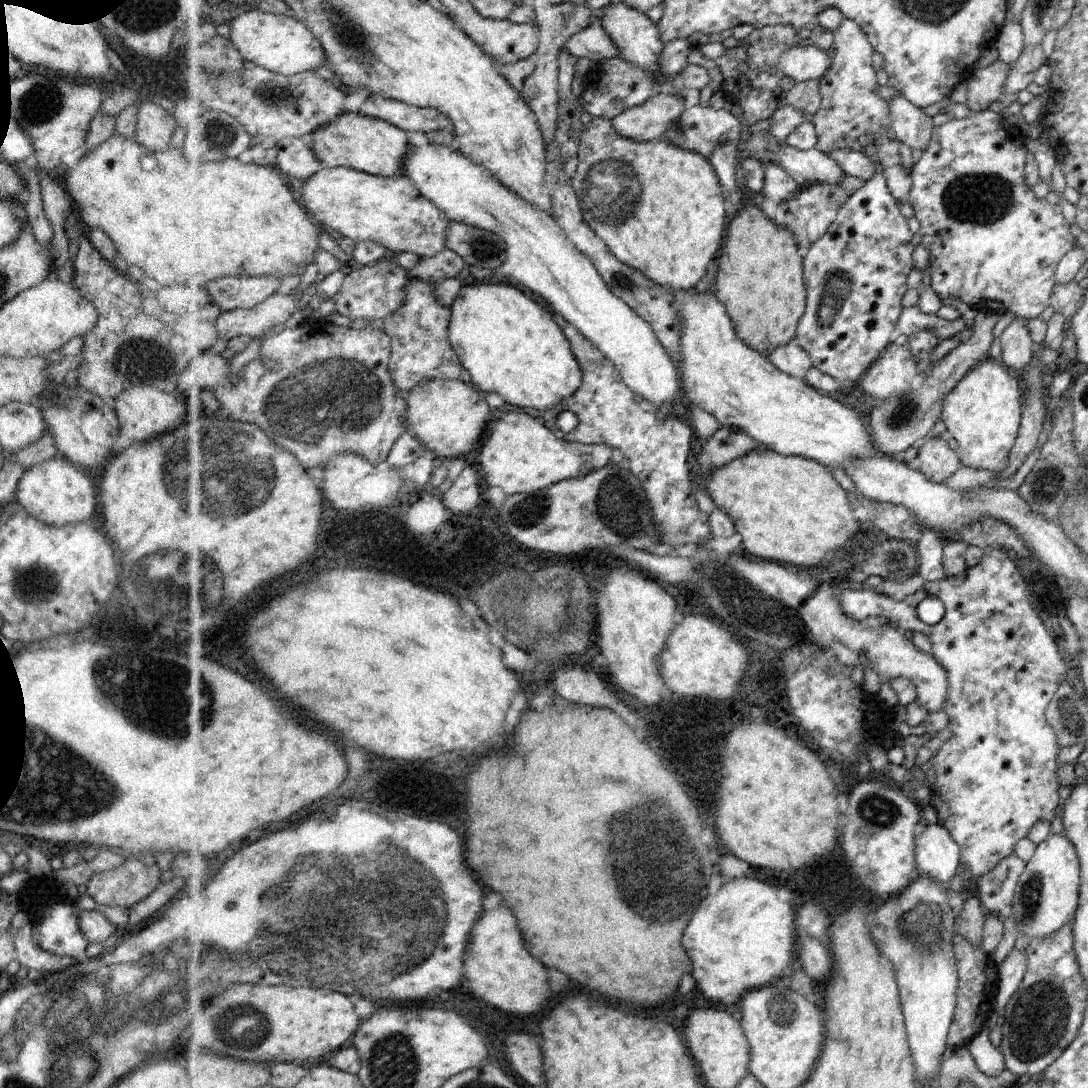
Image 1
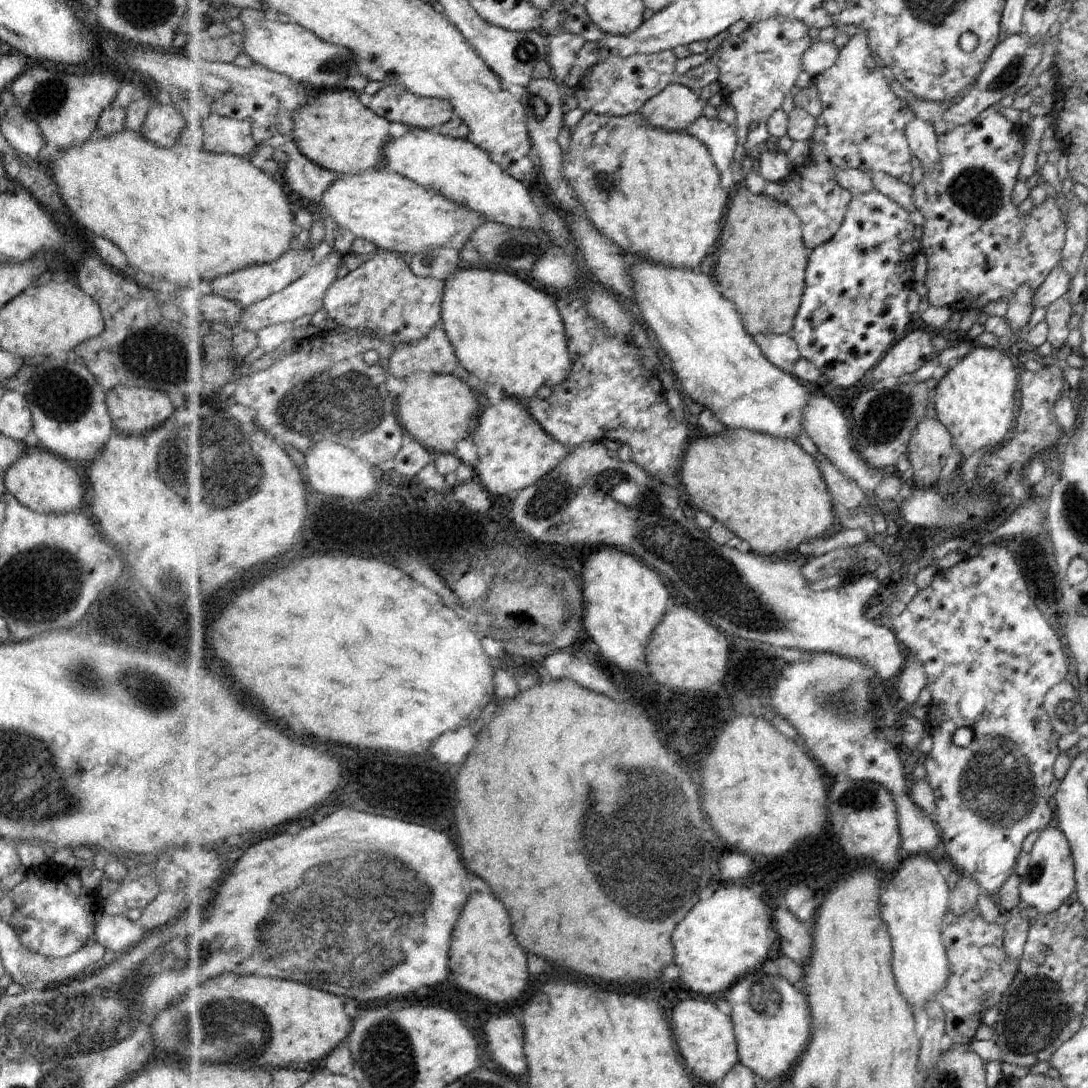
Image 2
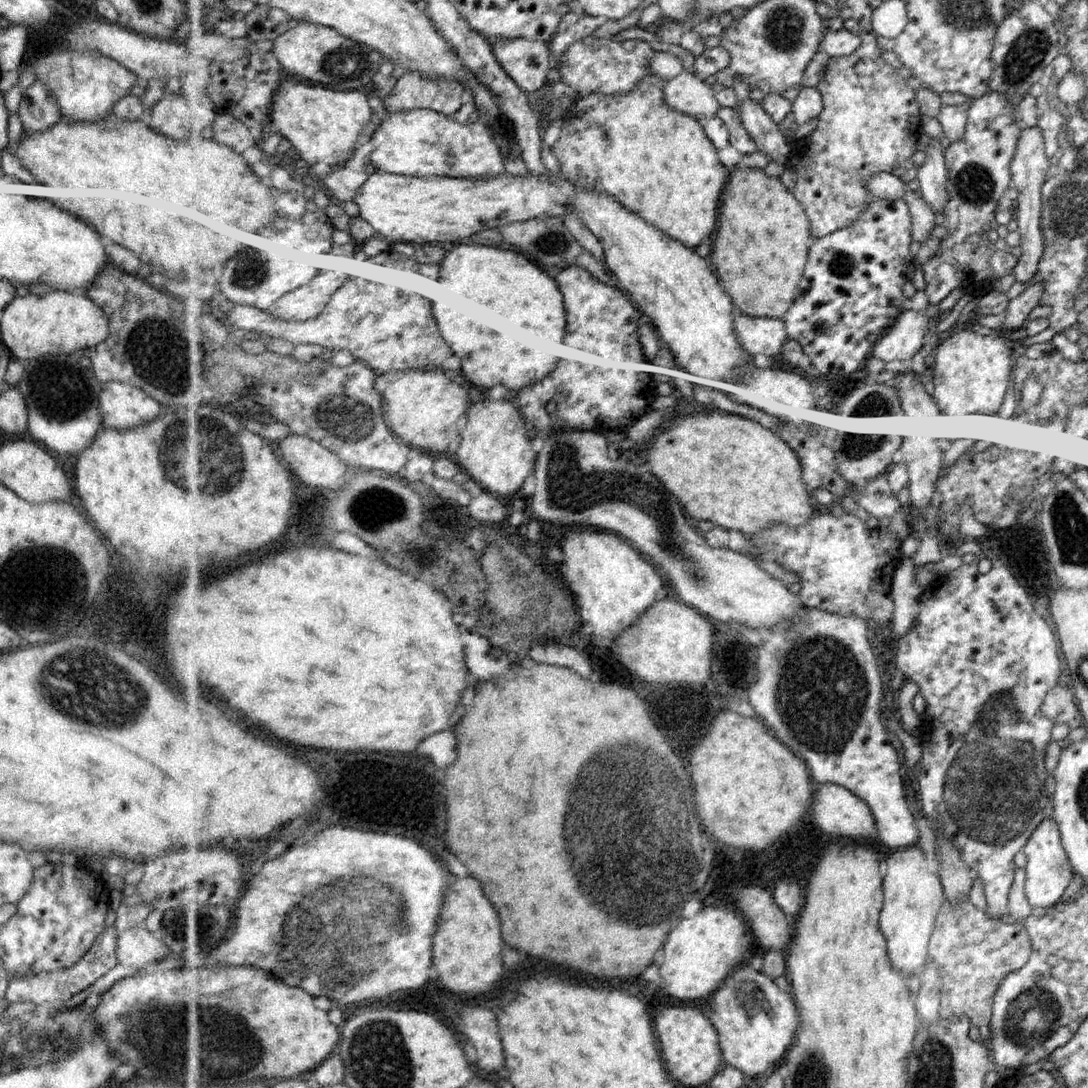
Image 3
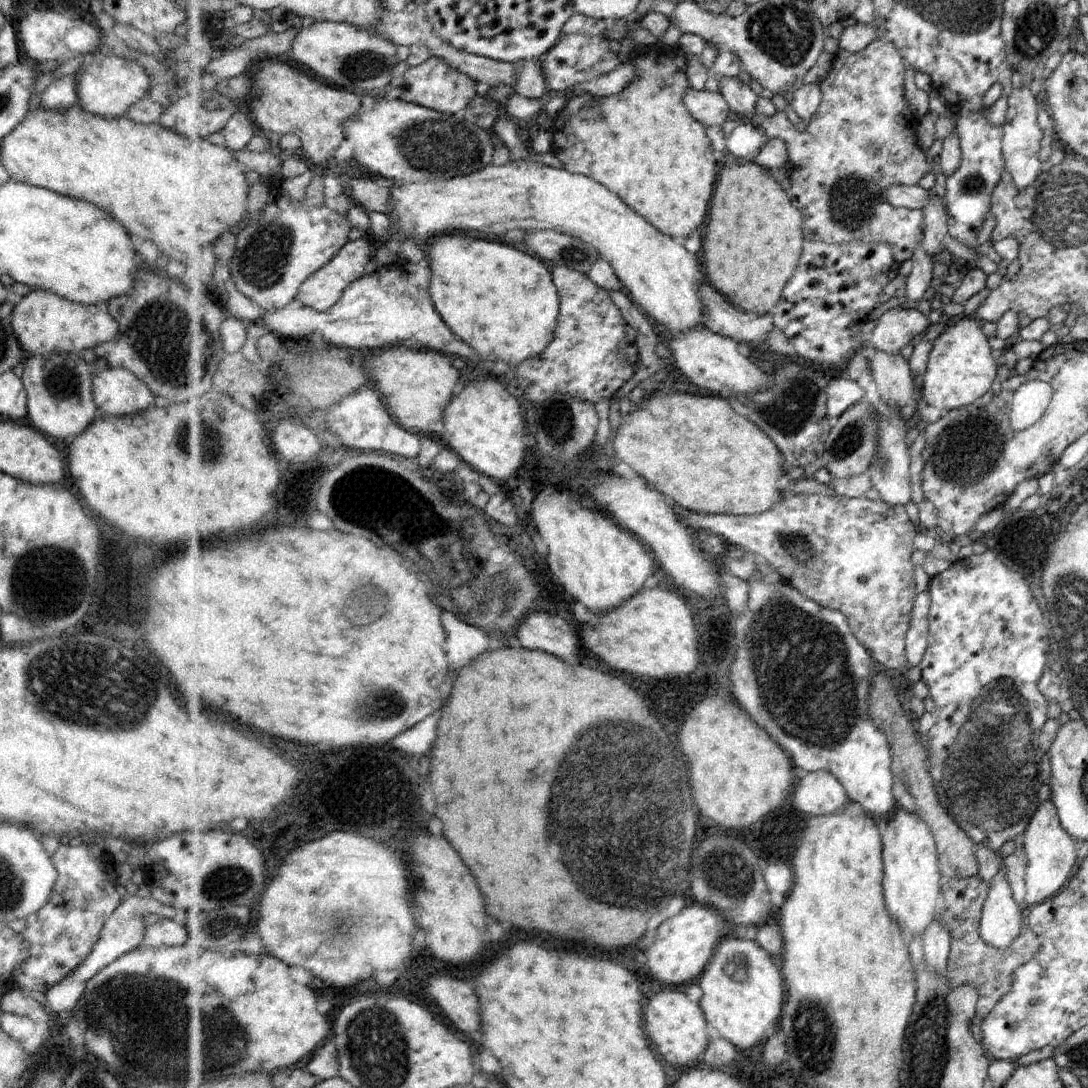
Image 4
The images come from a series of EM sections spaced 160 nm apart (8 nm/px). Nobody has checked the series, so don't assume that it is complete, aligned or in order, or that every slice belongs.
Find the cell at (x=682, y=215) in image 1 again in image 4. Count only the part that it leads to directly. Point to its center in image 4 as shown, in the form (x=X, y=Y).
(x=646, y=144)

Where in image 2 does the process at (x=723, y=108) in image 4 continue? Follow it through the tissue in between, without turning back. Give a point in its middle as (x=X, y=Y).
(x=677, y=109)

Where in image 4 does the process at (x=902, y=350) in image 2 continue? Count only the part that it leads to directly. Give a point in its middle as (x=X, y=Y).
(x=899, y=328)

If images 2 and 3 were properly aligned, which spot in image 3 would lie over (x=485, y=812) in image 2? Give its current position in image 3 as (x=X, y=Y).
(x=484, y=818)

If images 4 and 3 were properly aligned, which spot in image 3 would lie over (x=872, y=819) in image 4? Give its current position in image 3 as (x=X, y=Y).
(x=870, y=826)

